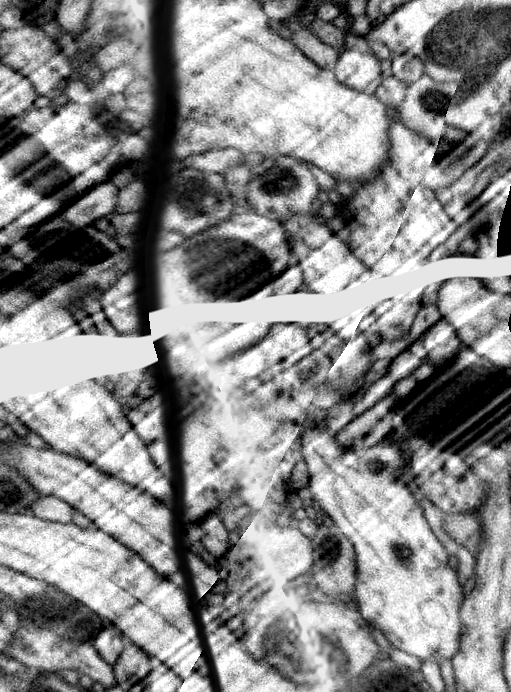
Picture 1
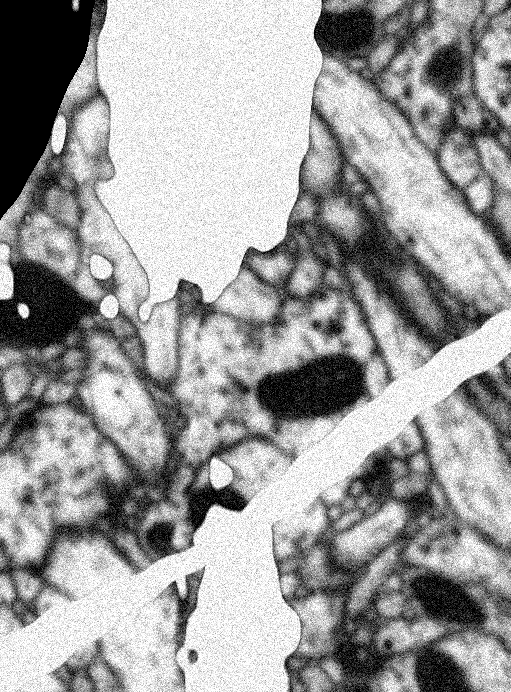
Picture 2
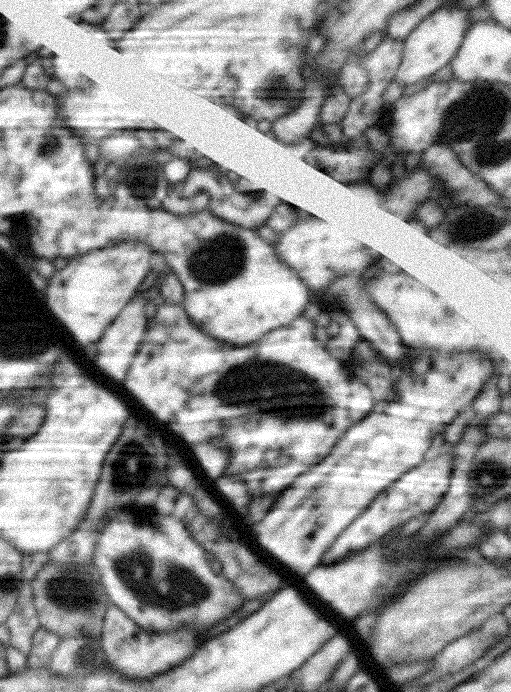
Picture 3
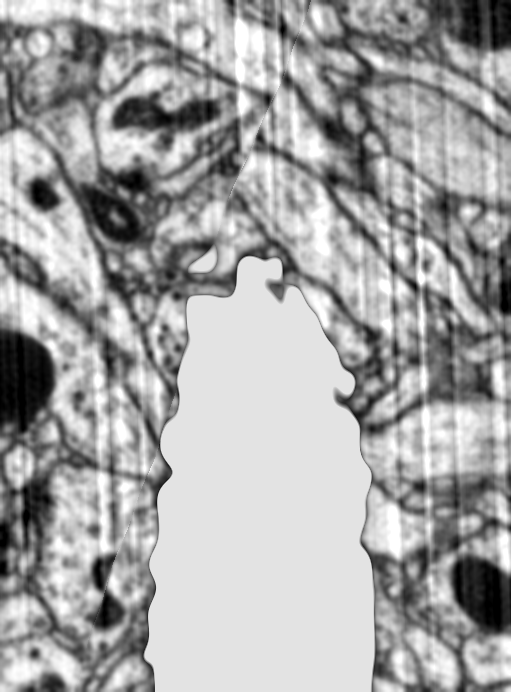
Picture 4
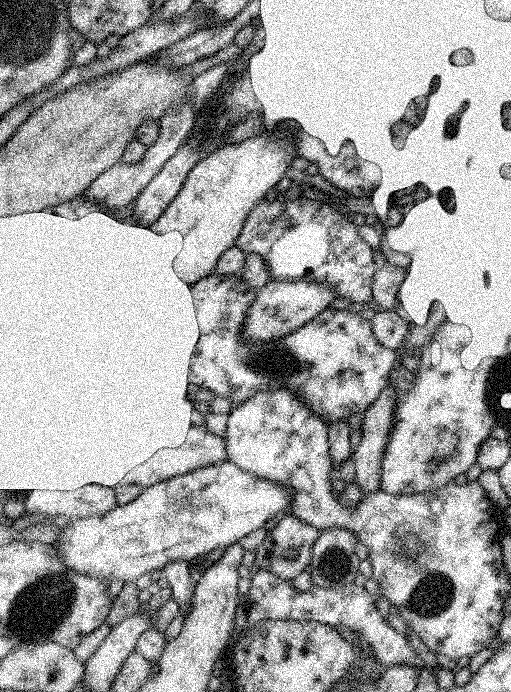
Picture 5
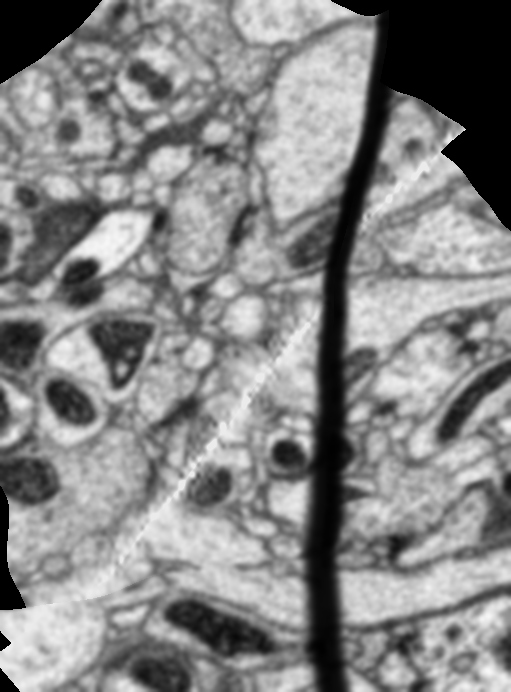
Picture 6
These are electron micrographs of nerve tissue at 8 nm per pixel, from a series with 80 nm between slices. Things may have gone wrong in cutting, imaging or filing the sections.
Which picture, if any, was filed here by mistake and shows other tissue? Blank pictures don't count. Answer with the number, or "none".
6

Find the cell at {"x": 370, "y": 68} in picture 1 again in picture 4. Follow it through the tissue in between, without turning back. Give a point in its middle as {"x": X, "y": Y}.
{"x": 134, "y": 669}

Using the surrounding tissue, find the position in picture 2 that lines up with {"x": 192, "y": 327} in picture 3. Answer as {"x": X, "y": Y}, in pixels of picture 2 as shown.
{"x": 217, "y": 443}

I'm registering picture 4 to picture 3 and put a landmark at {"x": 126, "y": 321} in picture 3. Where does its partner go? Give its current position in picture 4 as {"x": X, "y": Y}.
{"x": 150, "y": 405}

